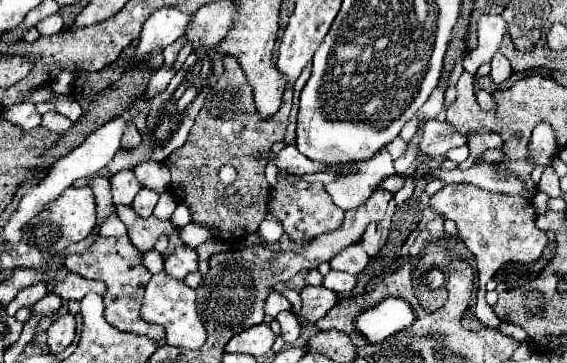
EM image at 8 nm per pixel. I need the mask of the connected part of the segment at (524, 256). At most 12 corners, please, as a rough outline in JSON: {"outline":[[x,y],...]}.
{"outline":[[470,183],[444,185],[430,207],[452,219],[476,257],[476,317],[502,321],[486,283],[548,245],[530,201]]}

